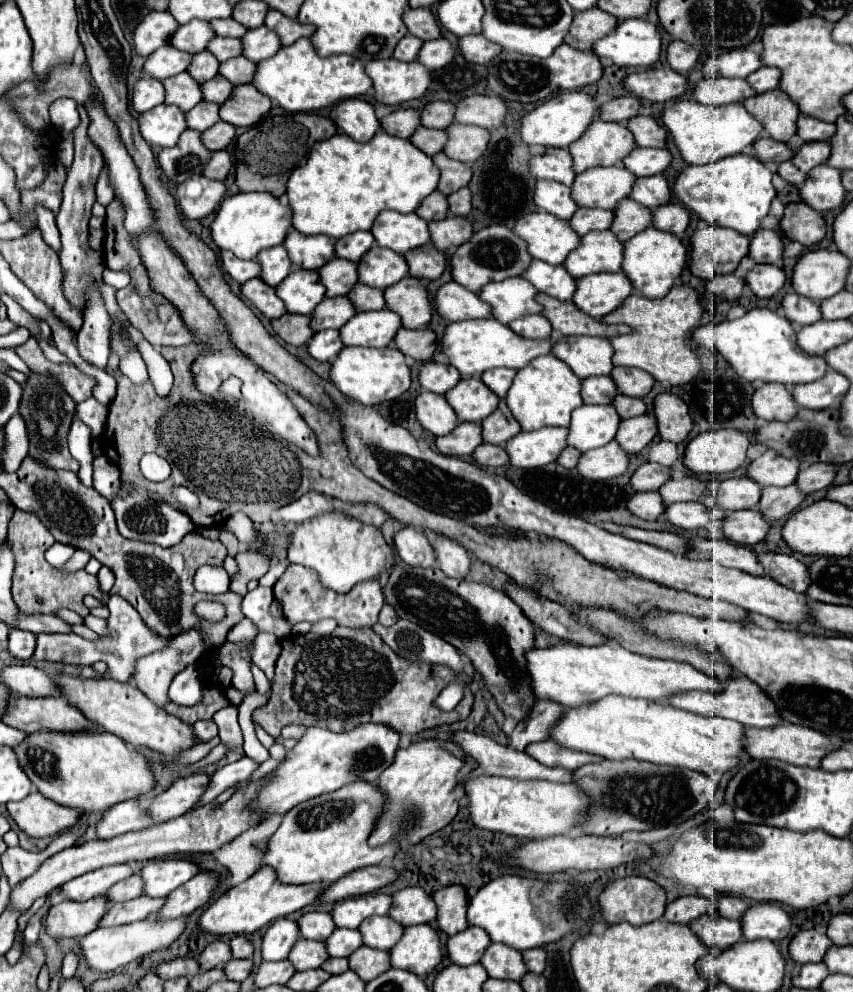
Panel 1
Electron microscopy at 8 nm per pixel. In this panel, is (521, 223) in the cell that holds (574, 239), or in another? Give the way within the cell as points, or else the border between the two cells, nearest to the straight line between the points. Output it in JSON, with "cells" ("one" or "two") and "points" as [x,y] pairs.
{"cells":"one","points":[[537,234]]}

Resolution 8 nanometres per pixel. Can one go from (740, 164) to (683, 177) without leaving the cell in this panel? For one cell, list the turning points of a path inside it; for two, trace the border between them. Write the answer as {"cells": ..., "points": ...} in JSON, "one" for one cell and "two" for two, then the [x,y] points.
{"cells":"one","points":[[725,165]]}

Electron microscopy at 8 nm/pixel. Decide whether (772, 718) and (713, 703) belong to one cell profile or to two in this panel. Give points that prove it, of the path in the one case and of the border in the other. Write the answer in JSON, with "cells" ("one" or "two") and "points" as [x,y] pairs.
{"cells":"one","points":[[758,720],[748,702],[718,702]]}

